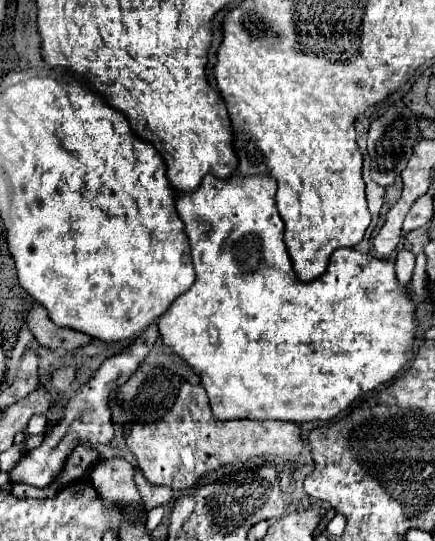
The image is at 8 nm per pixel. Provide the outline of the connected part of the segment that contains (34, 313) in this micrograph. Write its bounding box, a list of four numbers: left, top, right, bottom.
[26,305,90,351]

